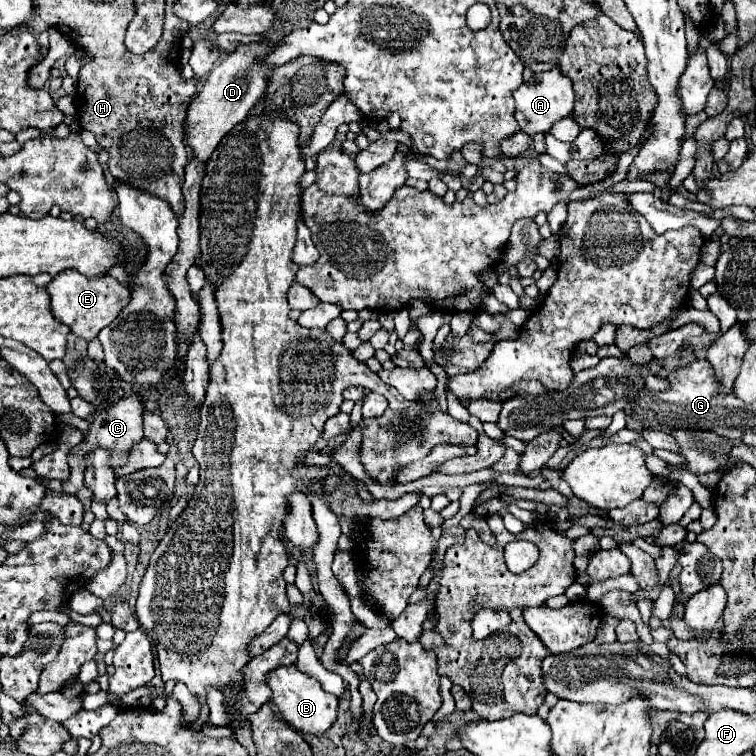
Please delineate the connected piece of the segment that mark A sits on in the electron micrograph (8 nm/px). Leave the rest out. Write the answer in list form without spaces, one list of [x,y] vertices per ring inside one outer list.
[[[552,67],[550,71],[544,73],[534,73],[530,81],[526,81],[520,89],[514,91],[514,101],[516,101],[516,121],[520,125],[520,131],[528,135],[546,133],[556,121],[570,117],[574,109],[572,81],[562,73],[560,67]]]

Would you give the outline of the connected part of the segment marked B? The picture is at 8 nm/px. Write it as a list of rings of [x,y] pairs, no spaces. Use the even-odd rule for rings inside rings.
[[[296,665],[274,669],[268,675],[268,687],[272,689],[272,703],[274,703],[276,711],[298,733],[322,737],[330,729],[330,725],[336,721],[338,699],[334,695],[326,693],[316,679],[312,679],[312,677],[304,675],[302,671],[298,671]]]

